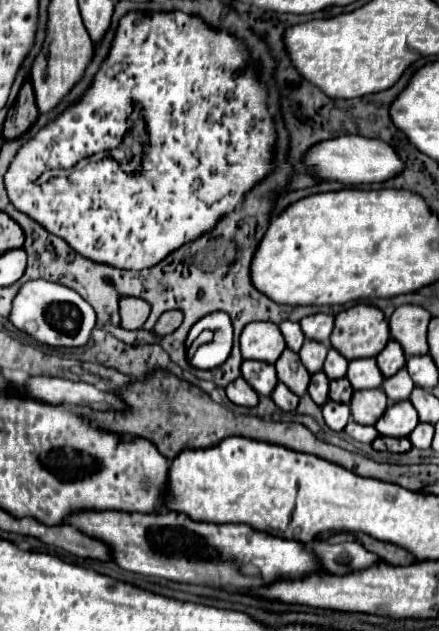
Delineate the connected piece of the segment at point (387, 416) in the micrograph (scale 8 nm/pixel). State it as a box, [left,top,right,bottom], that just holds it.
[375,401,419,437]

